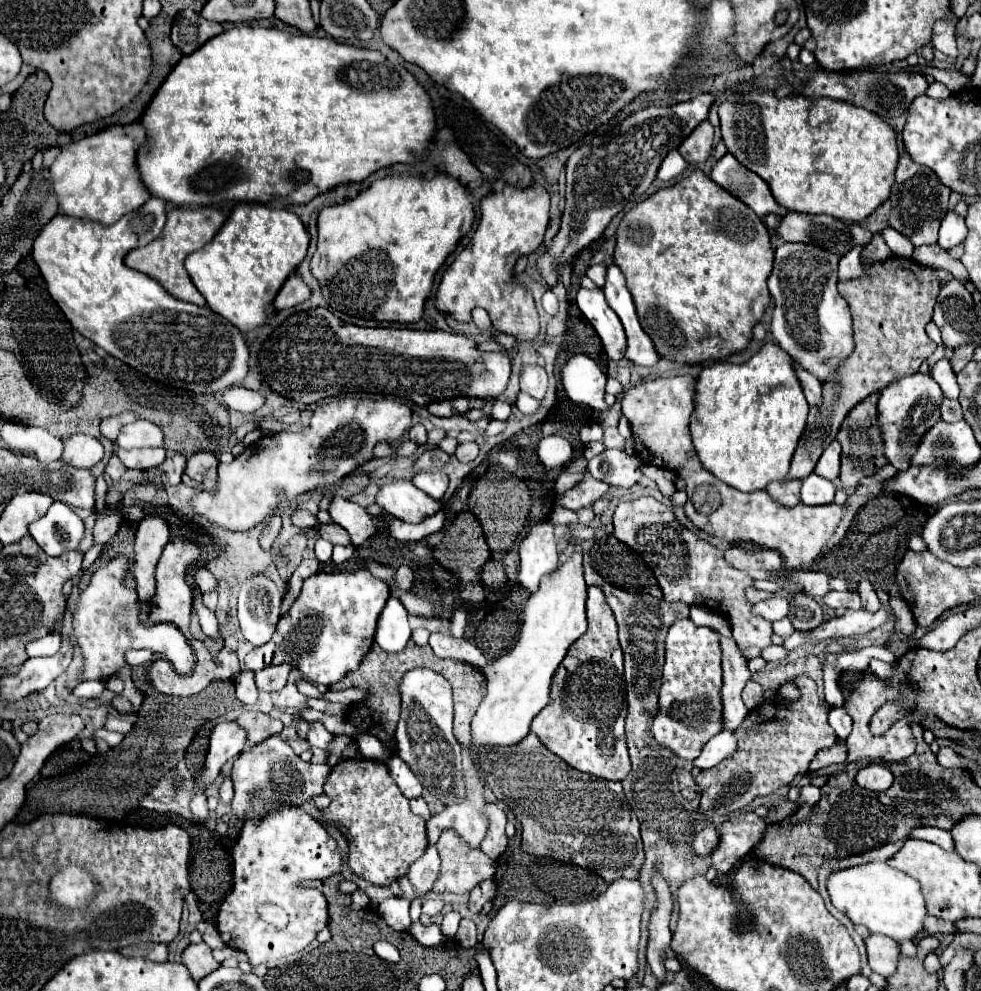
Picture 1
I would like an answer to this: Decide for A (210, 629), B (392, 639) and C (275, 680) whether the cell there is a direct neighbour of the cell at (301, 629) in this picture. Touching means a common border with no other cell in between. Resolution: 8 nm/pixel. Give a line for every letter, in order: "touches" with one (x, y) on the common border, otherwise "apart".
A: apart
B: touches (378, 619)
C: touches (272, 665)

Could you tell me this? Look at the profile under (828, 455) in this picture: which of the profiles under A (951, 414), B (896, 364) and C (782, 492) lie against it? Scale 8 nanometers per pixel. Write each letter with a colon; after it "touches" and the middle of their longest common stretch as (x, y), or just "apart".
A: apart
B: touches (821, 454)
C: apart

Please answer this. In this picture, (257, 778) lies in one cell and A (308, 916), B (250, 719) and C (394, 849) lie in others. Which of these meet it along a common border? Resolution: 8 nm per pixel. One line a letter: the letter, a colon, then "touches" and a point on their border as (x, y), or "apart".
A: touches (282, 803)
B: touches (263, 740)
C: touches (325, 780)

